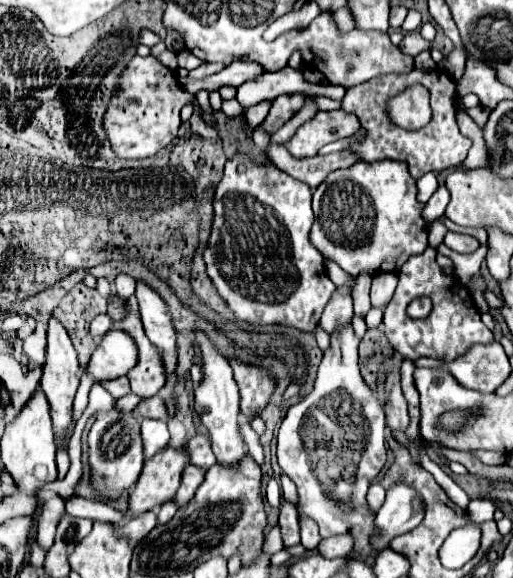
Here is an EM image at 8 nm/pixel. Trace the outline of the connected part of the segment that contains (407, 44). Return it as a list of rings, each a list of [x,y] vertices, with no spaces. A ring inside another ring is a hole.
[[[419,30],[405,34],[405,36],[403,36],[403,40],[401,40],[401,44],[399,44],[399,50],[401,50],[403,54],[409,54],[409,56],[417,56],[419,52],[429,50],[429,48],[431,48],[431,44],[429,44],[427,40],[423,40],[423,38],[421,38]]]

